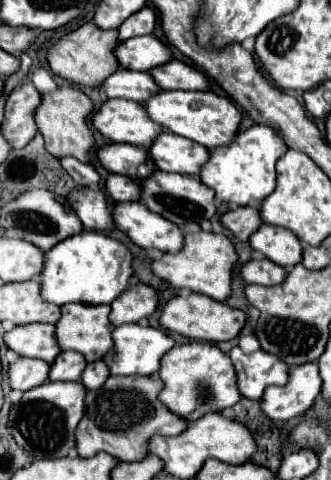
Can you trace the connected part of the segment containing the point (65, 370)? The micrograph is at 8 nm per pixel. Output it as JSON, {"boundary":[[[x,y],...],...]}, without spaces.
{"boundary":[[[62,351],[50,365],[50,381],[78,381],[86,361],[76,351]]]}

